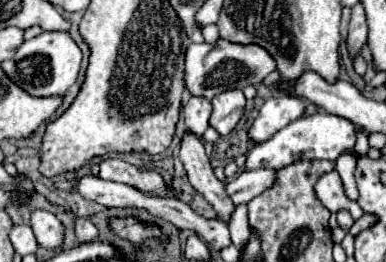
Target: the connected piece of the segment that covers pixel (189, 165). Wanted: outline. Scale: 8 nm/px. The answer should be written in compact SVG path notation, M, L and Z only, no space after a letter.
M192 133L184 135L182 149L180 149L180 161L184 163L184 169L188 173L192 187L212 205L220 221L230 223L236 205L230 201L226 193L226 185L214 177L210 159L206 157L200 137Z

